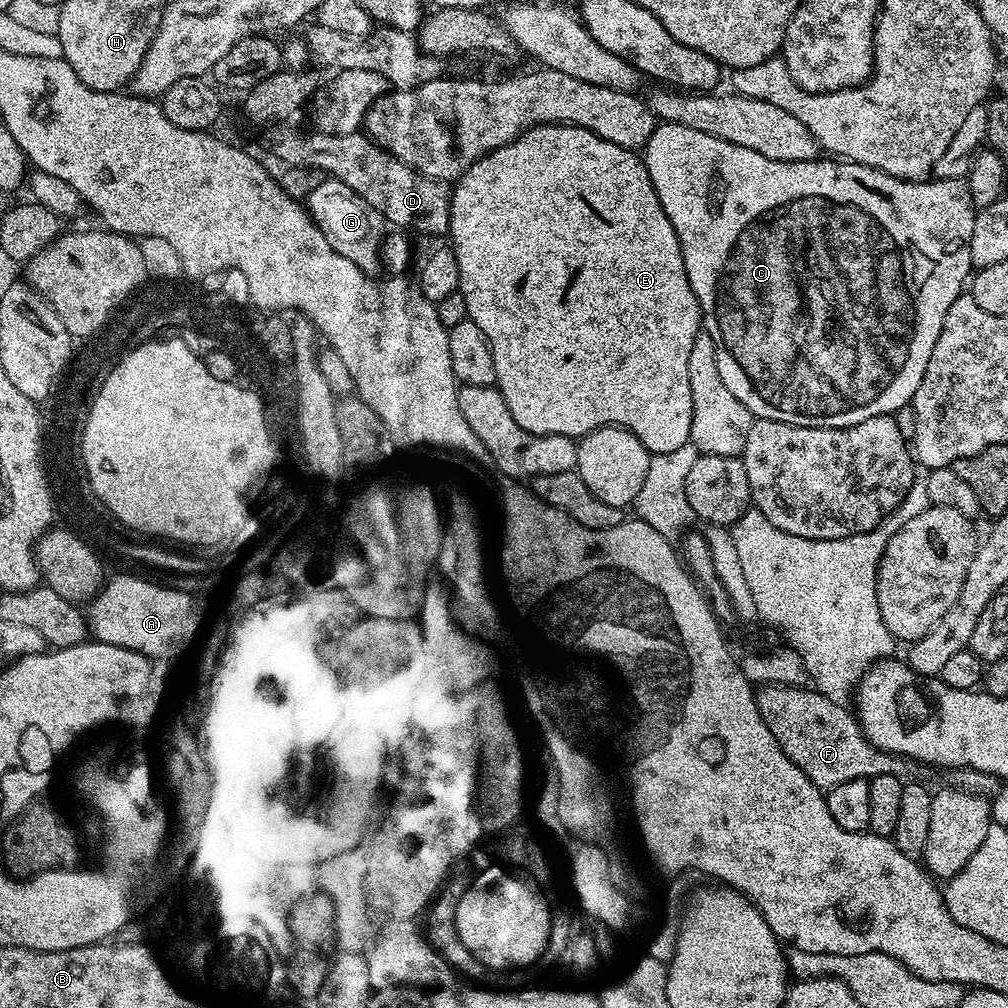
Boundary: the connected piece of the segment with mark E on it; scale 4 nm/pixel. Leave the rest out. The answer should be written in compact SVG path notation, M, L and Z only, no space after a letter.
M537 124L506 146L474 162L455 181L450 206L450 246L458 258L460 292L466 298L468 319L482 326L494 354L495 387L499 388L514 422L534 434L562 434L579 438L599 428L617 424L630 430L653 454L677 450L692 438L694 402L690 394L690 349L702 331L700 303L690 286L678 234L662 210L643 159L633 149L614 146L598 134L576 124Z

